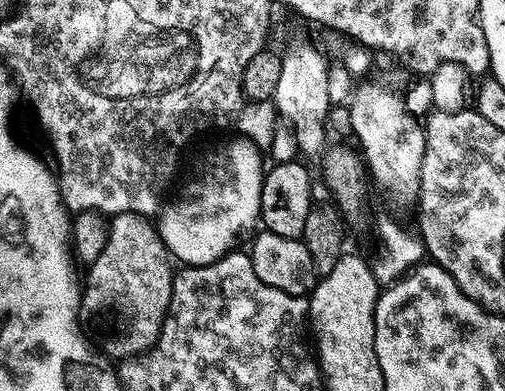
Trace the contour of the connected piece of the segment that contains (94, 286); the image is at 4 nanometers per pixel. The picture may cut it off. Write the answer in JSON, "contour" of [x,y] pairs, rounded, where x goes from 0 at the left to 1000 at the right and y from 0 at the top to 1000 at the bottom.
{"contour":[[[269,547],[222,555],[212,629],[204,629],[204,650],[174,678],[176,708],[164,716],[160,788],[192,788],[192,777],[208,777],[216,757],[255,757],[255,767],[271,777],[271,798],[279,798],[279,839],[287,839],[287,849],[323,836],[343,760],[347,685],[335,678],[339,647],[327,632],[321,596],[295,573],[301,570],[293,560]]]}

